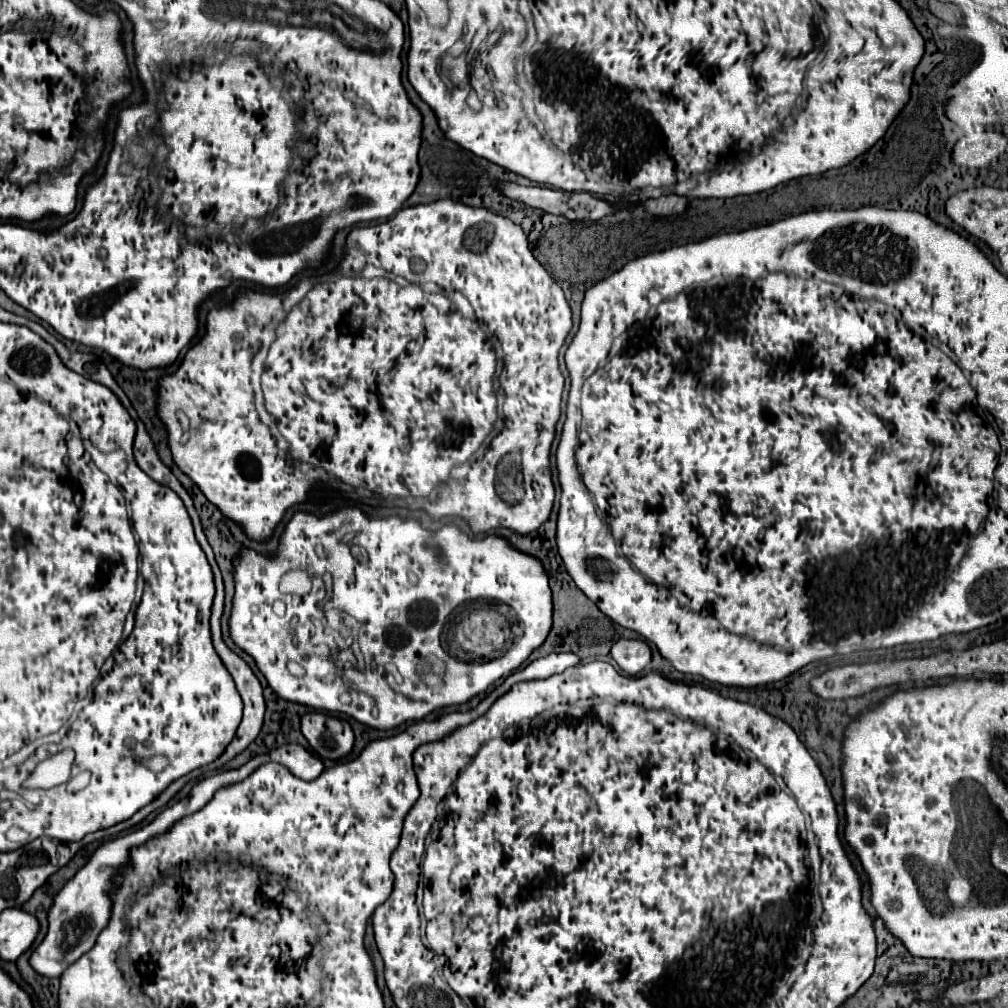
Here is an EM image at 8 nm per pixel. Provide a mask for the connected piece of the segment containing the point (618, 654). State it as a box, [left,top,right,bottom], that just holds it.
[610,639,650,675]

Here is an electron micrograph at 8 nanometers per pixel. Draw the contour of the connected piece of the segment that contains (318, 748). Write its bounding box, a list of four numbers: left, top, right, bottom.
[300,711,354,759]

